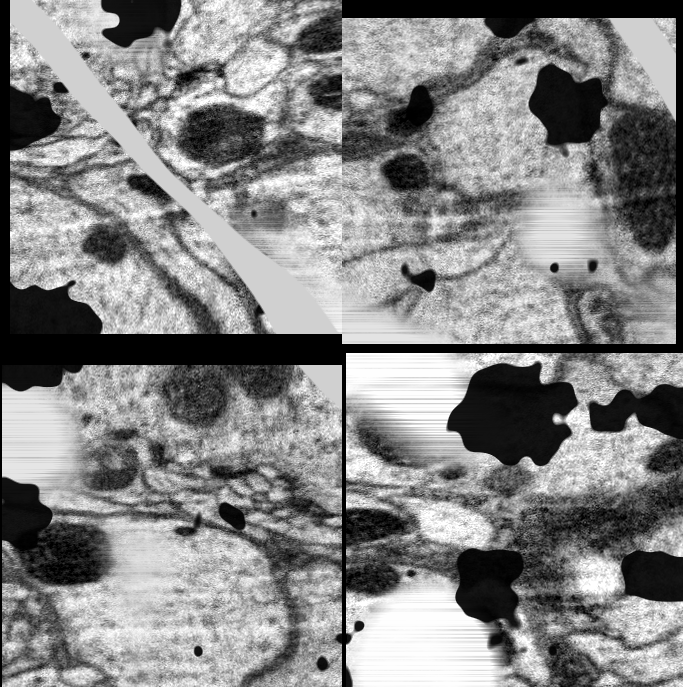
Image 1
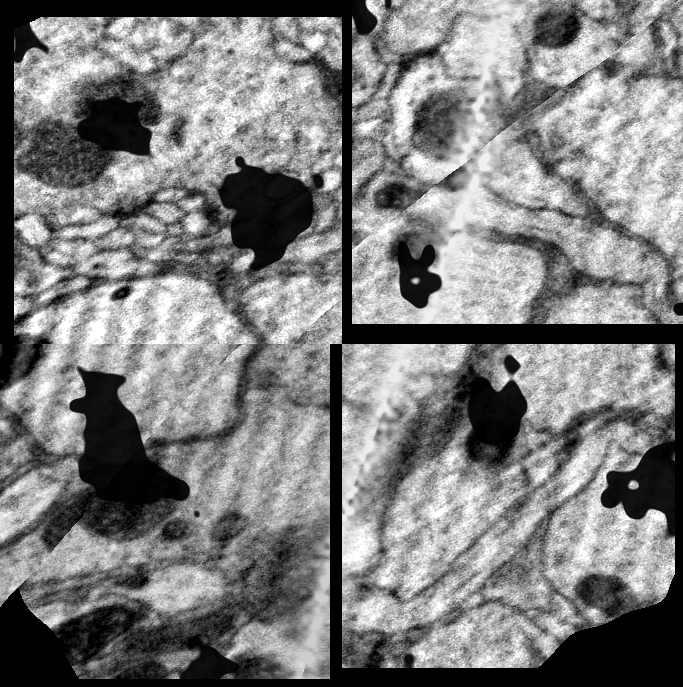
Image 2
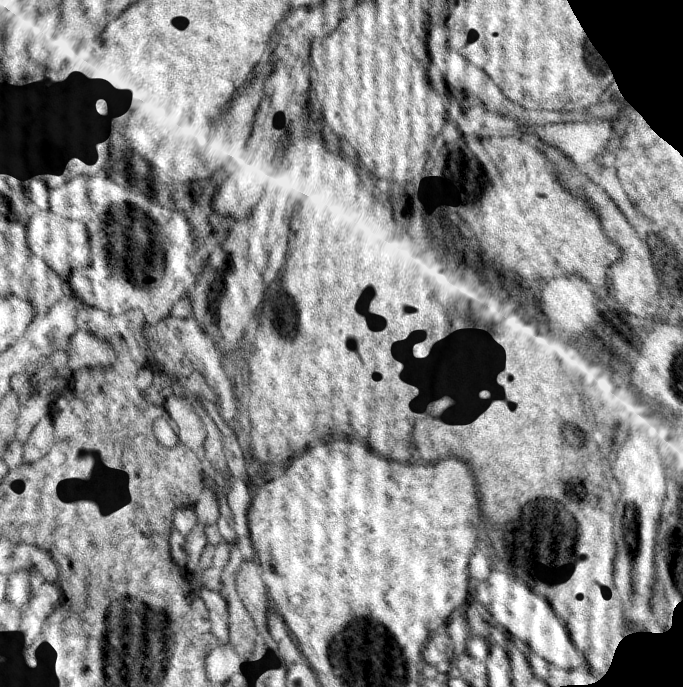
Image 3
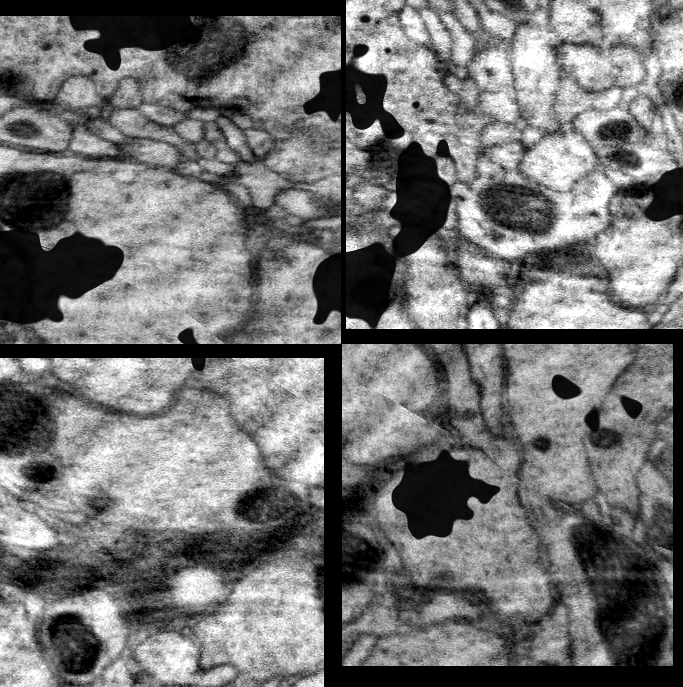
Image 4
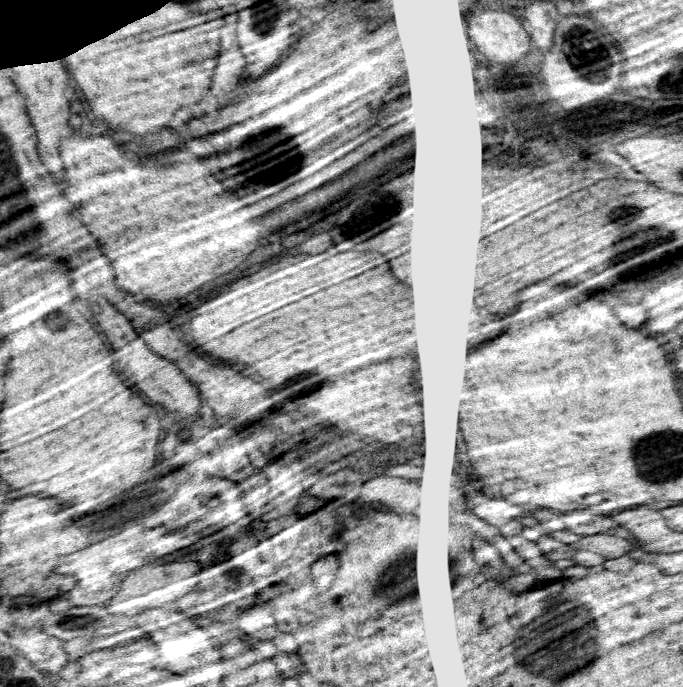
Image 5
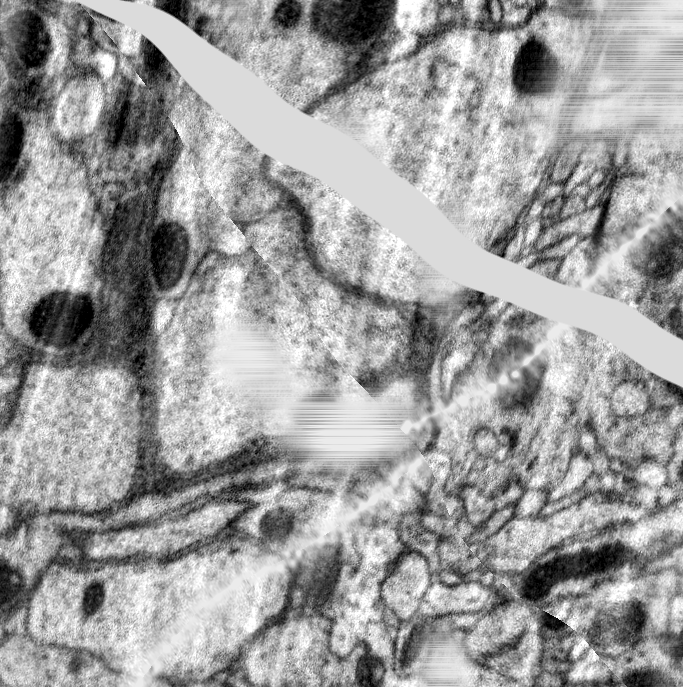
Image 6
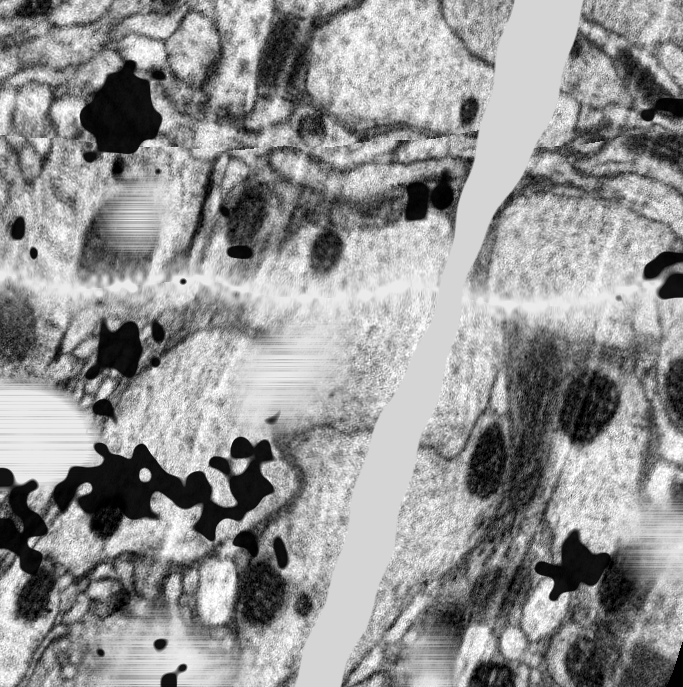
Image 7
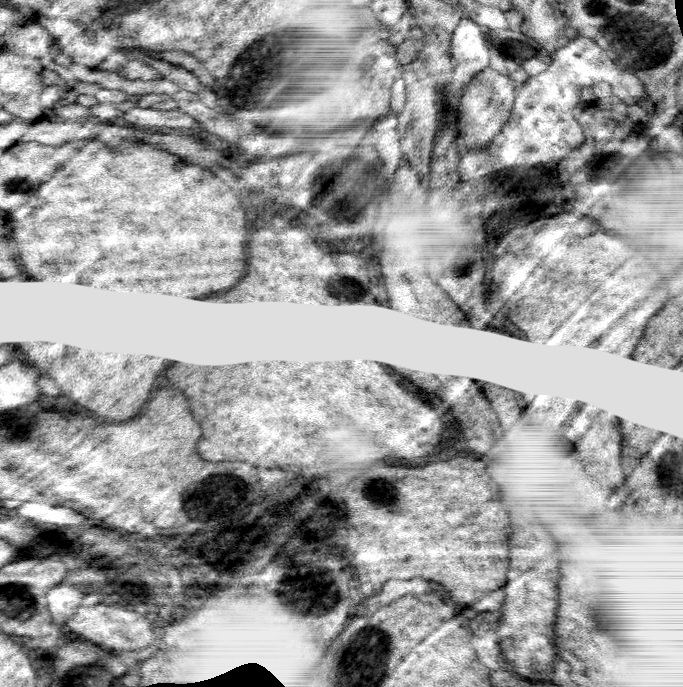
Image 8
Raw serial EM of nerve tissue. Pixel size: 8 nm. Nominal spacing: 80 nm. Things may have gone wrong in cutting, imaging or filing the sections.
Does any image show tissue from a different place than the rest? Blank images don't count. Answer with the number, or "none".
none

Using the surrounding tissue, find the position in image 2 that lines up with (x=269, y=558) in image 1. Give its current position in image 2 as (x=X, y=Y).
(x=210, y=287)

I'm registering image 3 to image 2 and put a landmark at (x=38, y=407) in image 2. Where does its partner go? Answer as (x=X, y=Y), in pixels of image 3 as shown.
(x=422, y=615)

